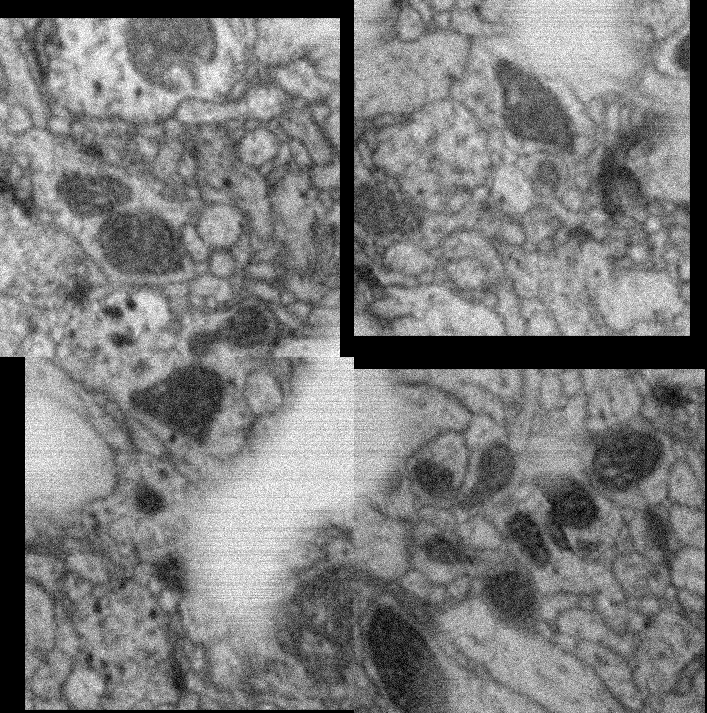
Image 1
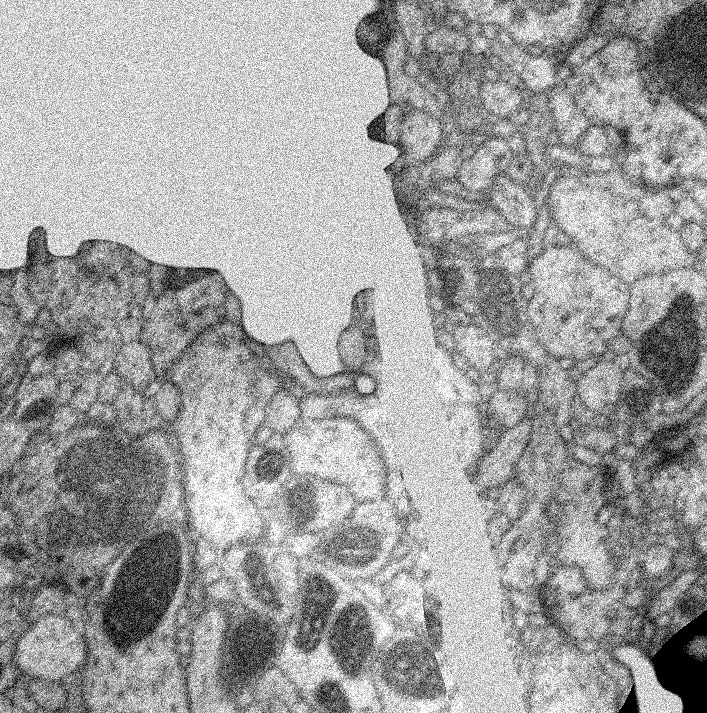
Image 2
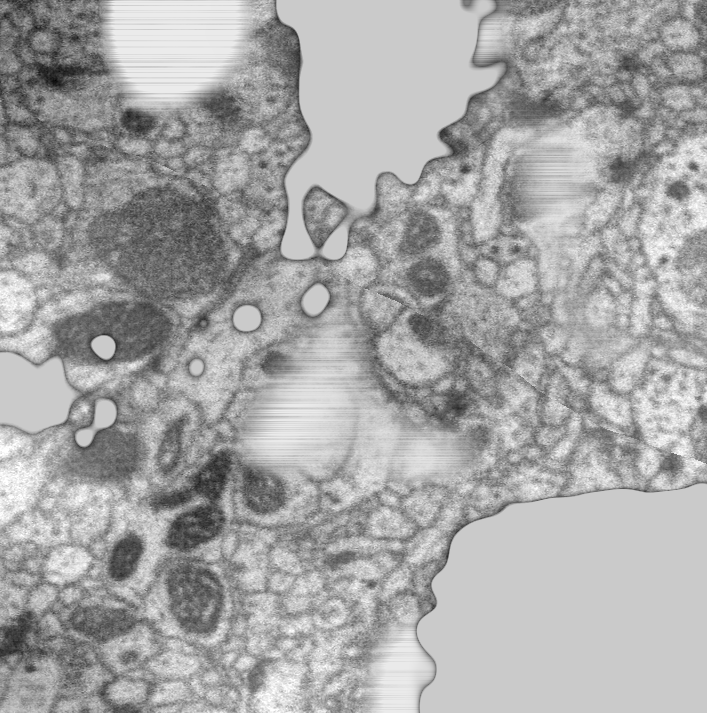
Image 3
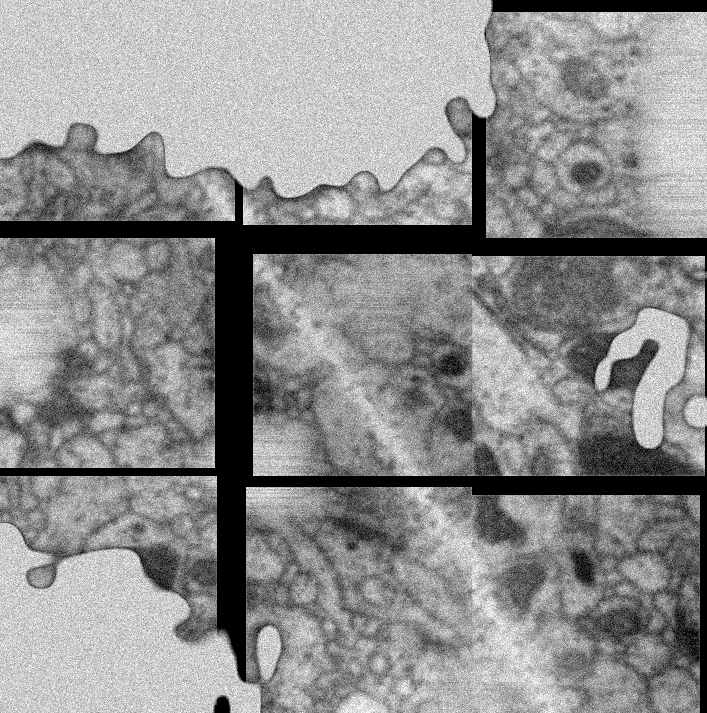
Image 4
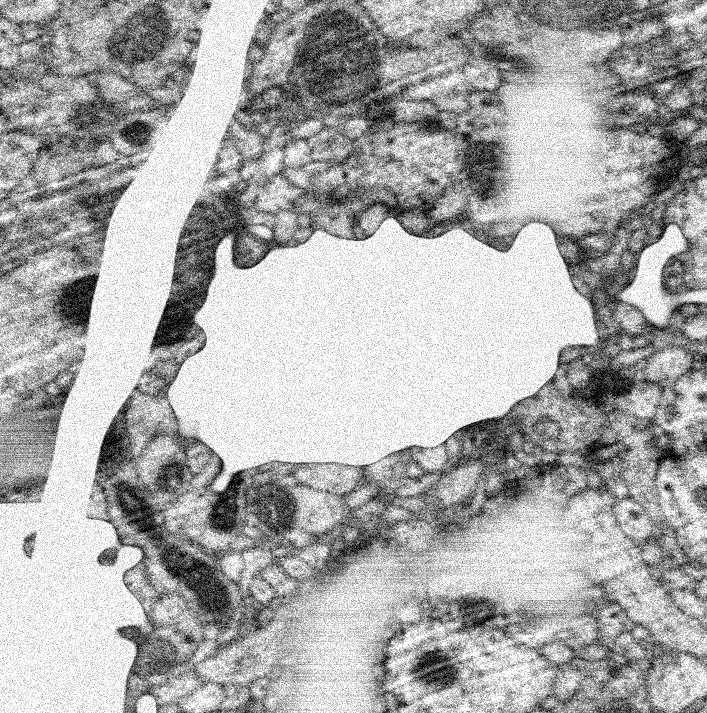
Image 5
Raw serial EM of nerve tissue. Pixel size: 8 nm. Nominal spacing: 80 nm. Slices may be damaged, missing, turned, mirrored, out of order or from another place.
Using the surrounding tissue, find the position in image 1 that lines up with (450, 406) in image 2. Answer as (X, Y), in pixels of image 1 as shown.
(435, 311)

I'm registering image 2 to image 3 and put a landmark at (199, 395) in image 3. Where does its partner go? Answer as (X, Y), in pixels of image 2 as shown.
(247, 545)

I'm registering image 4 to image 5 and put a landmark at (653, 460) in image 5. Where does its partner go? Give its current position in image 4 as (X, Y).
(15, 425)

